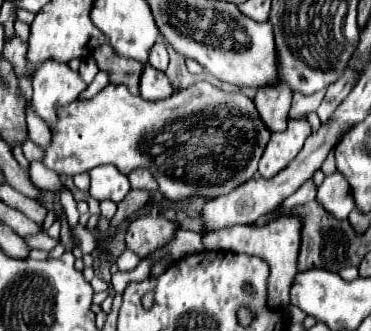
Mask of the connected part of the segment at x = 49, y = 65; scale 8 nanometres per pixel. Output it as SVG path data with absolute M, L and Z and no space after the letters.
M46 61L32 77L34 111L52 127L58 121L58 109L70 105L86 89L86 83L66 63Z

